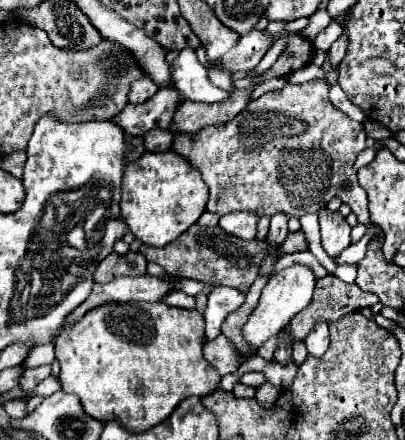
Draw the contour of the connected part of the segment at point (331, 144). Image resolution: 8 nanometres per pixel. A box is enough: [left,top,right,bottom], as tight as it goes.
[172,80,372,228]

